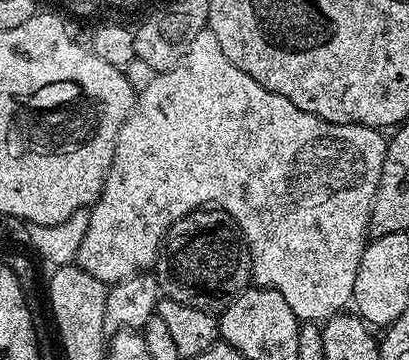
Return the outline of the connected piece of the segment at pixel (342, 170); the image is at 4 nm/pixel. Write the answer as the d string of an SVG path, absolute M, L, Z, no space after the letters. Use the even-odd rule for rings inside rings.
M209 29L199 32L195 40L191 40L191 48L175 64L175 68L157 72L154 80L147 89L139 94L137 104L127 116L123 128L119 128L119 140L115 148L115 156L111 168L105 177L101 195L93 203L89 214L90 223L87 225L86 235L79 246L75 259L76 265L83 272L95 276L95 280L112 284L122 282L136 274L144 274L157 261L161 253L161 245L169 235L169 229L183 216L192 210L202 208L216 208L227 212L231 220L245 235L245 242L249 245L249 263L253 265L252 281L258 286L265 286L268 290L279 292L283 300L295 312L295 316L302 323L324 323L326 318L342 313L352 303L355 288L355 272L359 272L359 260L365 251L365 243L370 237L369 217L375 200L375 192L379 188L379 176L383 172L383 160L387 138L380 129L371 126L356 126L355 124L331 124L319 116L311 116L311 112L303 112L303 108L295 108L287 96L279 96L263 84L251 80L247 72L235 68L227 56L223 56L223 48L219 48L219 40Z

